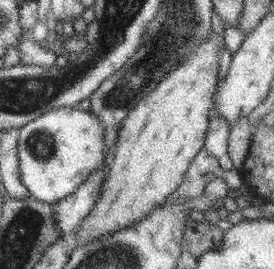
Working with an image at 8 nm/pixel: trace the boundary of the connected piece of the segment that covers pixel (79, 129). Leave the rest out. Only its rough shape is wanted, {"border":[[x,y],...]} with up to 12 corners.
{"border":[[50,110],[21,126],[30,197],[55,205],[108,154],[95,114]]}

